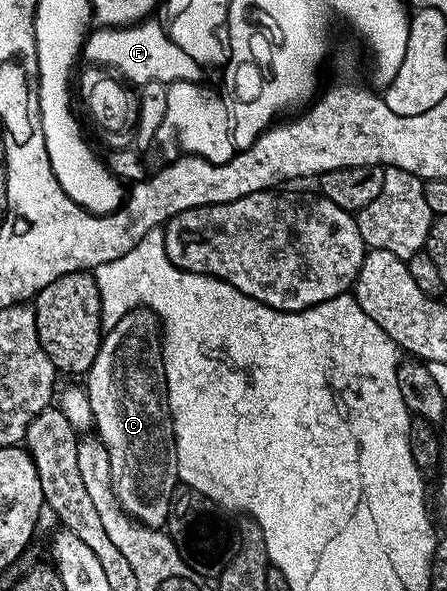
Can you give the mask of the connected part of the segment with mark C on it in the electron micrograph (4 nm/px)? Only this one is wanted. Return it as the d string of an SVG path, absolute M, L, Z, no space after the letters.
M149 307L132 309L124 313L124 317L120 317L116 325L103 334L96 361L84 376L84 386L92 405L93 426L98 427L97 438L106 446L106 452L112 461L112 489L118 498L118 504L126 514L141 521L145 527L165 528L166 518L170 515L170 501L179 477L174 422L170 416L166 374L162 364L162 336L154 311Z

